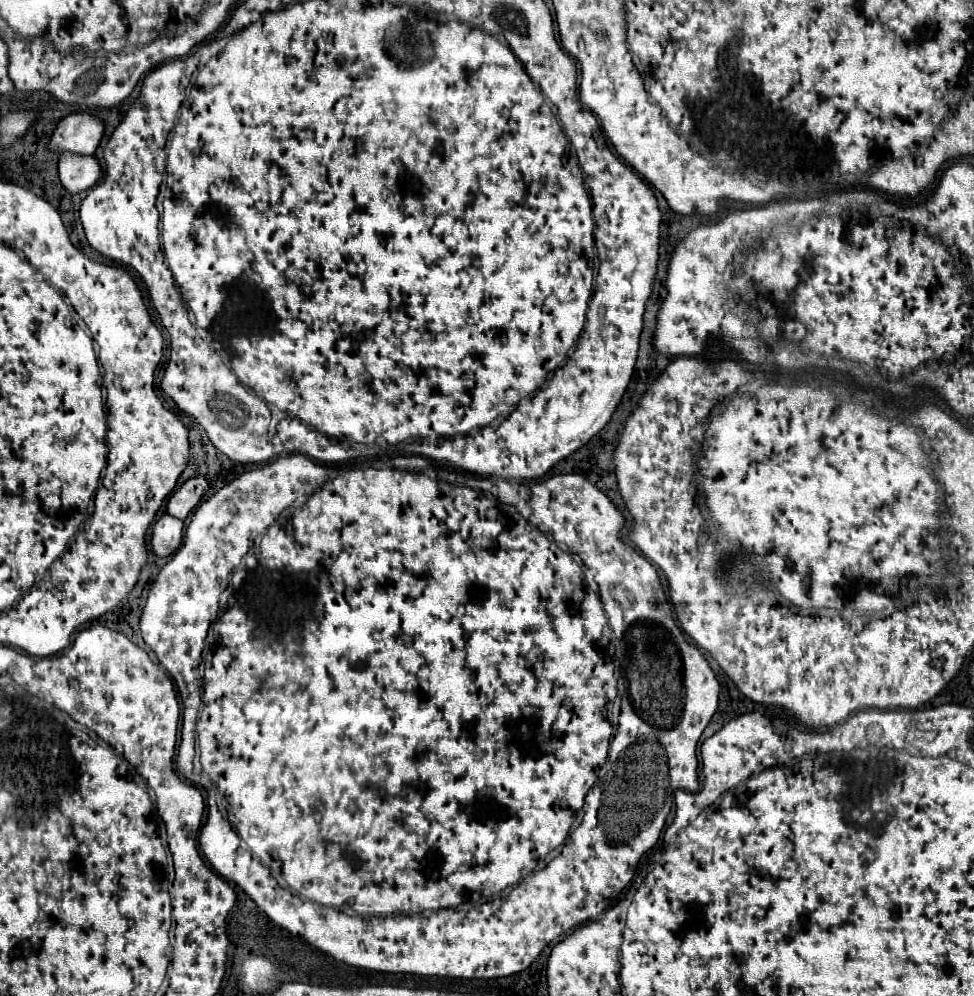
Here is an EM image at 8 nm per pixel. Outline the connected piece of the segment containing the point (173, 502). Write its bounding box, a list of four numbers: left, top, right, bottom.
[166,477,208,519]

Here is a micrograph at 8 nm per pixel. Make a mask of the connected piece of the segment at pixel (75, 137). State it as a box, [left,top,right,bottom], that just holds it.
[48,113,104,155]

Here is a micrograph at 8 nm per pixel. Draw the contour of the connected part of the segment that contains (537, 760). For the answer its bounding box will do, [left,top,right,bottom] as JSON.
[140,453,720,979]

